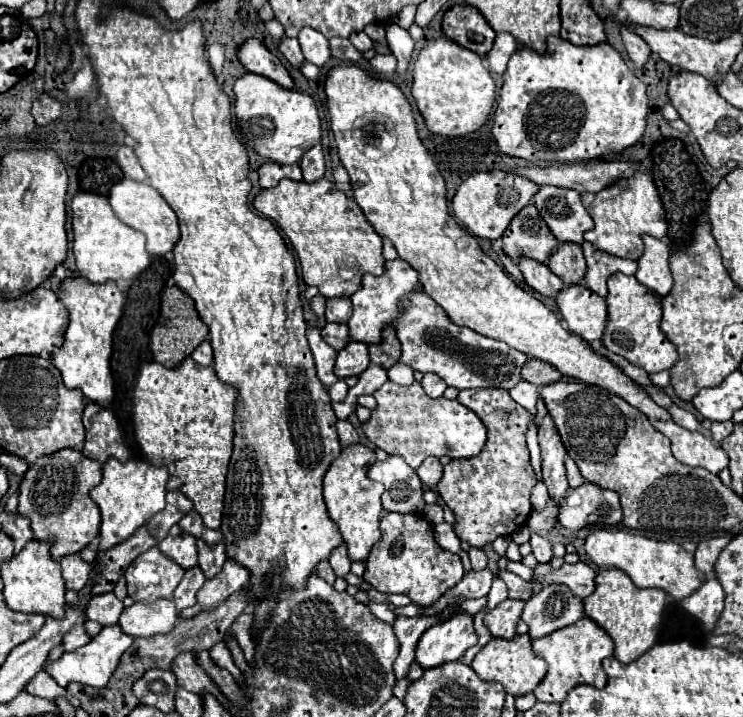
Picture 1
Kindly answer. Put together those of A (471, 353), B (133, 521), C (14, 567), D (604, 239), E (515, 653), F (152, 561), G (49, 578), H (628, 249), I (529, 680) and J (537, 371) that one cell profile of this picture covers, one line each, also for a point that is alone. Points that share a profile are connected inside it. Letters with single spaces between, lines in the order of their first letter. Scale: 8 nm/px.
A
B
C G
D H
E I
F
J

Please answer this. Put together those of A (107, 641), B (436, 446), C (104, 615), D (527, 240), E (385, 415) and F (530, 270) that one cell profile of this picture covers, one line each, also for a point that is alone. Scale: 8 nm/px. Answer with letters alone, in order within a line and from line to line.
A
B E
C
D
F

